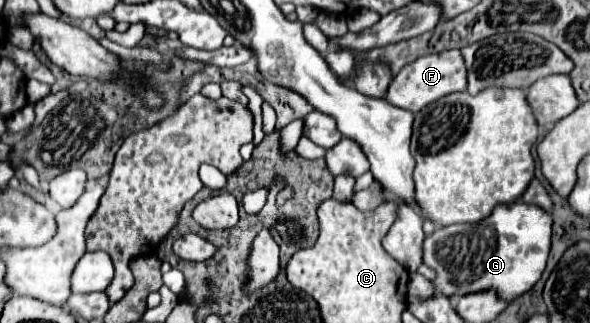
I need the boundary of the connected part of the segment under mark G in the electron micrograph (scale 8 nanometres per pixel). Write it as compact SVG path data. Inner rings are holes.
M516 200L512 204L498 204L494 212L474 224L452 224L436 230L424 240L424 264L436 270L436 294L442 296L464 296L466 292L482 292L482 288L494 288L506 302L514 300L522 292L528 292L546 268L546 258L550 252L552 236L552 216L534 204L524 204Z

